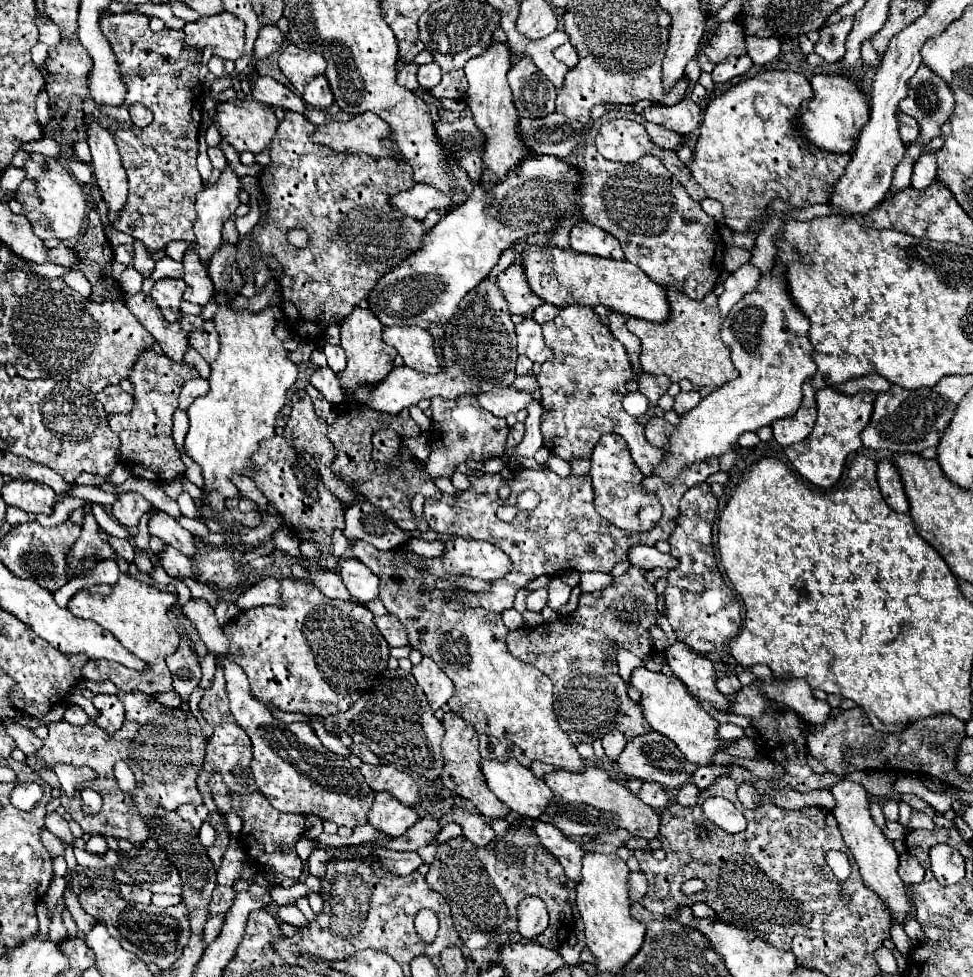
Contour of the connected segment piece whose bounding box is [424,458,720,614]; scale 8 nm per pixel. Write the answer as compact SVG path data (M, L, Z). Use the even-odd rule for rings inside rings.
M706 458L706 462L698 462L692 466L682 468L682 472L672 480L664 482L658 476L644 478L644 488L648 492L658 494L658 500L664 506L664 516L658 522L658 528L638 534L626 534L624 530L618 530L616 526L610 526L596 510L594 510L594 490L590 476L568 476L560 478L550 470L514 470L514 482L510 482L512 494L508 500L500 500L496 490L500 486L500 474L486 474L486 476L470 476L472 488L466 492L460 492L456 496L442 494L438 502L426 500L424 504L424 516L430 524L430 528L438 534L446 536L462 536L472 540L486 540L500 548L512 562L510 572L504 578L498 578L494 582L488 582L486 590L482 592L466 592L446 598L448 606L452 610L460 608L474 608L480 606L484 610L492 610L502 614L504 610L514 606L514 596L518 588L524 588L534 578L546 574L546 576L558 576L562 570L578 570L578 572L610 572L614 564L626 560L628 548L636 545L654 546L658 540L668 540L674 532L676 518L678 518L678 502L682 494L702 484L710 474L718 472L718 458ZM524 490L536 490L540 494L540 504L532 510L520 510L518 516L512 522L500 522L496 518L498 506L514 506L516 496Z

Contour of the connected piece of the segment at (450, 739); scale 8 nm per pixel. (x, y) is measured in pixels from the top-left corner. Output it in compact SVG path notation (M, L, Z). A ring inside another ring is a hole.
M454 712L444 714L442 724L444 724L444 728L446 728L446 736L444 736L444 742L442 742L442 754L444 754L444 760L446 760L446 766L444 766L444 772L442 772L442 782L444 782L444 786L446 786L448 790L452 790L454 794L472 800L484 816L504 818L510 810L508 810L506 804L498 802L498 798L496 798L496 796L492 794L492 790L486 786L482 768L480 768L478 734L476 734L474 726L472 726L470 722L466 722L464 718L460 718L458 714L454 714Z

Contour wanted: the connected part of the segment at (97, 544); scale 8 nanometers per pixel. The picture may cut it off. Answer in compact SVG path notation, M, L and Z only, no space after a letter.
M86 506L84 510L86 510L86 518L82 522L82 534L78 538L78 544L74 544L74 554L70 554L70 566L74 566L74 570L78 570L78 562L82 562L86 554L98 554L100 560L114 558L114 550L110 548L110 544L102 542L98 534L98 522L94 520L90 506Z

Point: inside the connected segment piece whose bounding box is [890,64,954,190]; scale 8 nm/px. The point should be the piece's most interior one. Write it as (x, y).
(930, 102)

